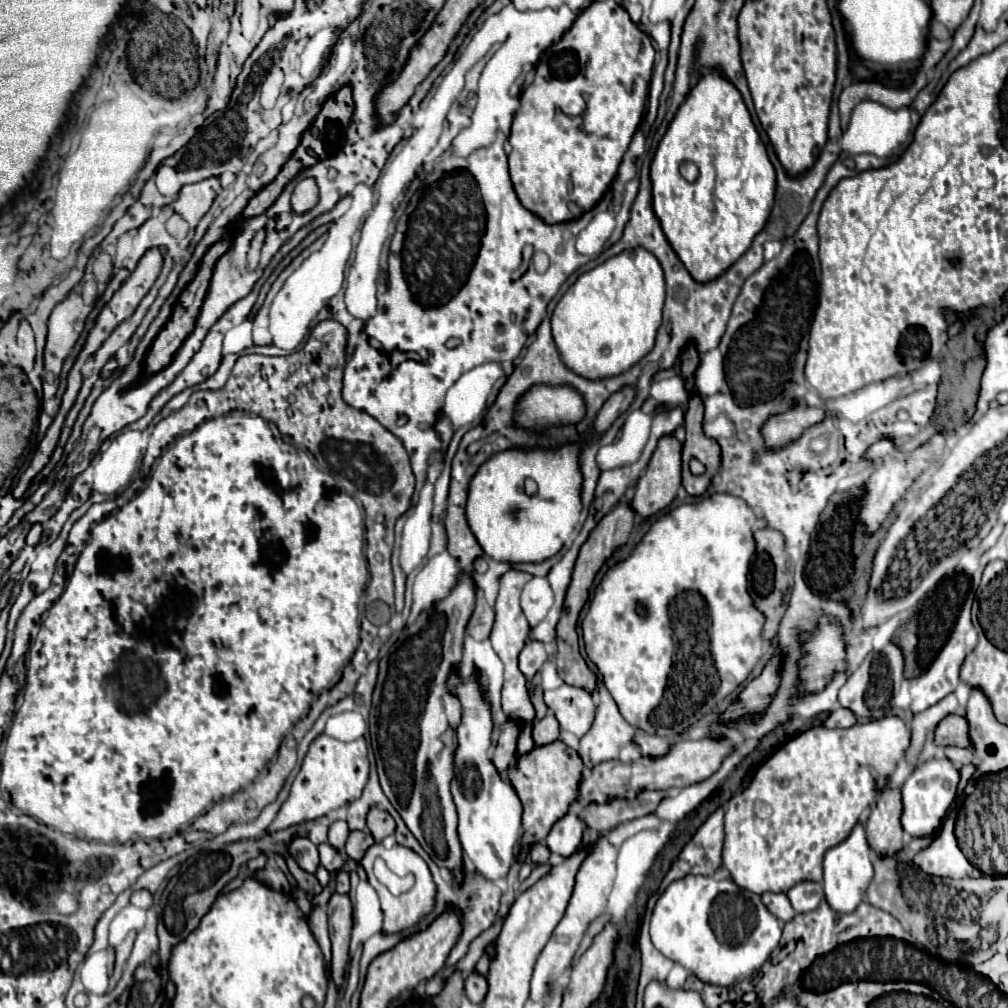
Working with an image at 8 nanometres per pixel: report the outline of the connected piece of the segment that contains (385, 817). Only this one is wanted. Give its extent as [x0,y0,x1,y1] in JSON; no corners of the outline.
[368,807,396,841]

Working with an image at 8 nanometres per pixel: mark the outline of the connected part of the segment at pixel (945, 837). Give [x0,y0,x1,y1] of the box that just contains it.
[914,812,1004,879]

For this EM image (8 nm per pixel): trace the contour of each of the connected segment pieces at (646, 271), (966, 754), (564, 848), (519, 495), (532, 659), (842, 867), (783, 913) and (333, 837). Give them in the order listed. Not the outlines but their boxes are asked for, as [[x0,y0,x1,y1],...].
[[552,247,664,379],[946,747,974,767],[546,811,584,857],[466,443,582,563],[518,641,548,679],[824,823,874,913],[762,893,796,921],[328,823,350,851]]

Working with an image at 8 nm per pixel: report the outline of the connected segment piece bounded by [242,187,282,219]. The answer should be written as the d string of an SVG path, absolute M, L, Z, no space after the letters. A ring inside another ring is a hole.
M264 187L264 189L260 189L260 191L248 201L246 209L242 211L242 217L244 217L244 219L252 219L252 217L256 217L256 215L262 215L262 213L276 201L276 197L280 195L280 191L282 191L282 187Z

